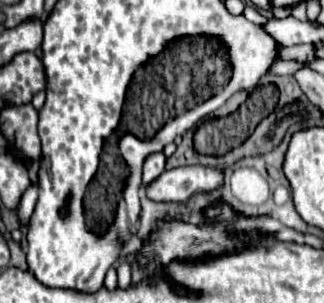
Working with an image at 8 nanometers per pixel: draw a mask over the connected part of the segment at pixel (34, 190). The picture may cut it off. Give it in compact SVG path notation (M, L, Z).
M31 182L29 188L27 188L25 194L23 194L23 200L21 200L21 210L19 210L19 214L21 214L21 220L23 220L23 222L27 222L27 218L29 218L27 214L31 214L29 210L35 208L37 196L39 196L39 184L37 184L37 182Z

